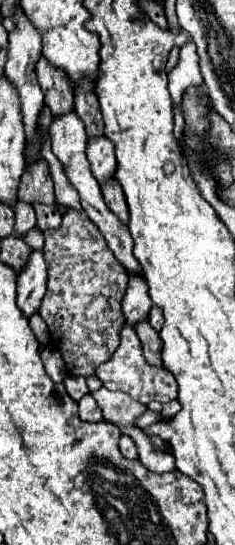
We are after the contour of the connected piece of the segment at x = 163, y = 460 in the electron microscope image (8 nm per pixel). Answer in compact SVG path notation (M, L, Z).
M120 428L120 430L122 430L122 434L128 434L128 436L132 436L136 440L136 446L140 448L140 462L148 470L162 474L162 472L172 472L176 468L176 458L172 454L156 452L150 446L150 440L144 436L144 432L140 432L140 430L124 430L124 428Z

